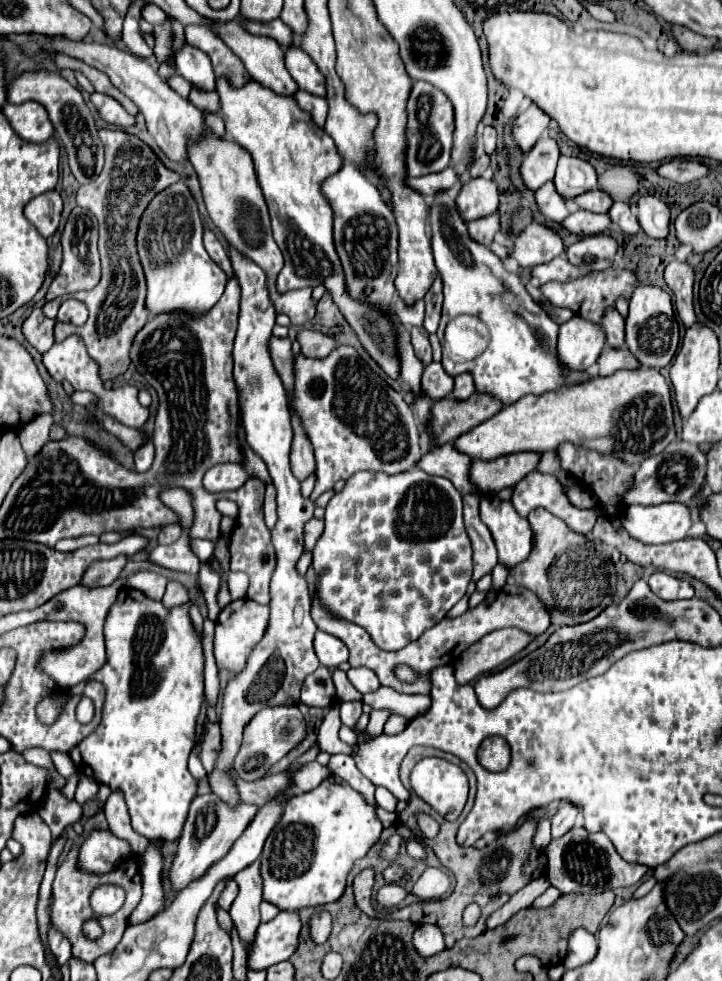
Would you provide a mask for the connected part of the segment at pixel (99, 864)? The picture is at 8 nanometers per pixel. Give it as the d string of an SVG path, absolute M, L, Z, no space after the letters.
M95 828L83 840L83 846L79 852L79 866L85 872L105 874L113 870L115 864L121 864L121 860L125 860L125 856L129 854L131 854L131 846L127 840L117 838L109 830Z

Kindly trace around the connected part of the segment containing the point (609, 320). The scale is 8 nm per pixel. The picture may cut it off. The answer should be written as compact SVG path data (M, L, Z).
M607 308L605 314L603 314L603 320L601 320L601 328L605 332L605 338L607 338L607 344L613 346L613 348L619 348L623 346L625 342L625 332L623 332L623 318L619 316L617 310L613 308Z

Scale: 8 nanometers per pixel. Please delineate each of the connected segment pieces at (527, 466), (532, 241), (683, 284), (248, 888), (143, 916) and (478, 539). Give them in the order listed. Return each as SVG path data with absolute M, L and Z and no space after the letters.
M517 452L497 460L477 460L471 466L471 480L481 492L499 492L507 486L515 486L529 472L537 470L539 460L541 454L537 452Z
M533 222L529 224L517 238L515 246L511 250L511 256L519 262L523 268L533 268L539 264L545 264L557 256L561 256L565 250L561 236L557 230Z
M671 262L665 268L665 284L675 296L677 315L685 328L691 328L697 322L693 307L694 276L694 269L685 262Z
M259 860L249 868L237 872L235 882L239 884L239 894L231 906L231 918L239 932L245 948L251 948L255 942L255 934L259 928L259 904L261 904L261 874Z
M149 844L143 852L143 866L141 866L141 880L143 880L143 898L137 908L129 916L129 926L143 924L167 902L167 892L163 888L163 856L161 846Z
M465 494L463 496L463 516L465 516L465 528L473 544L473 582L479 582L485 574L491 574L497 566L497 552L491 538L489 528L481 522L479 516L479 496L477 494Z

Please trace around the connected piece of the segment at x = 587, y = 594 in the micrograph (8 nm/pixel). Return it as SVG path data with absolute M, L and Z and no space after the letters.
M537 508L529 514L529 524L533 530L533 550L529 554L529 560L525 560L525 564L519 564L517 568L513 568L513 572L509 572L507 584L511 586L523 586L527 590L531 590L533 594L539 596L539 600L547 606L549 614L551 614L551 622L555 626L575 626L581 622L589 622L595 616L599 616L615 598L617 590L611 590L613 582L617 584L617 574L611 574L611 558L605 558L601 554L601 544L597 544L597 540L591 540L583 534L573 532L561 518L553 516L551 512L547 512L545 508Z

